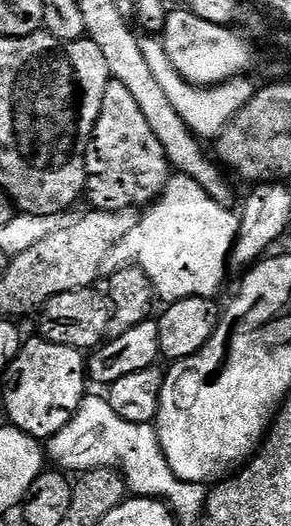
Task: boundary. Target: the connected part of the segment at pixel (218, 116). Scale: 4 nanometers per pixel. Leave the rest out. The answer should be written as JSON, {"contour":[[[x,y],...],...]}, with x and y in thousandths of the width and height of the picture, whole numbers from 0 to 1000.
{"contour":[[[498,70],[481,76],[491,106],[505,112],[505,122],[546,154],[546,163],[574,177],[574,184],[601,203],[601,211],[636,228],[639,238],[667,257],[680,260],[742,260],[759,255],[759,247],[784,238],[863,192],[876,171],[876,158],[856,146],[818,146],[766,158],[749,158],[729,165],[677,165],[667,158],[649,158],[622,141],[615,131],[588,120],[588,108],[574,105],[564,80],[540,70]]]}

